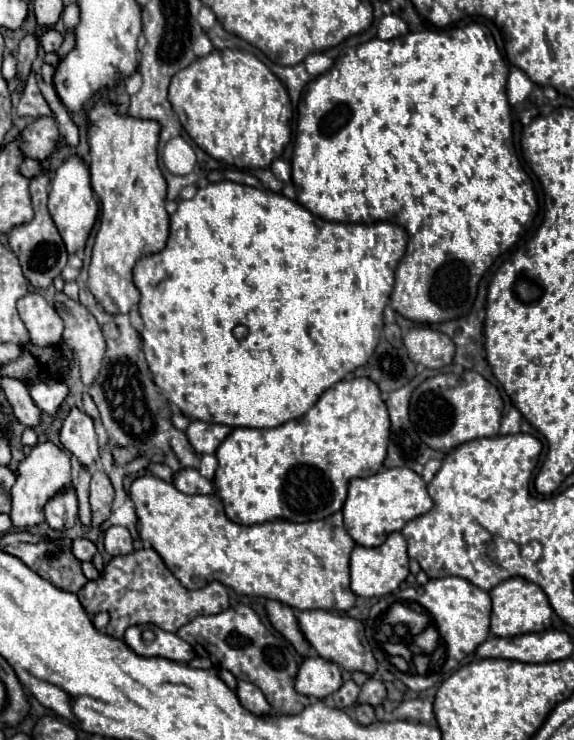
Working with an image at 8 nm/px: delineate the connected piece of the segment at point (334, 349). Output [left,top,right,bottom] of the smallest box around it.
[132,180,408,428]

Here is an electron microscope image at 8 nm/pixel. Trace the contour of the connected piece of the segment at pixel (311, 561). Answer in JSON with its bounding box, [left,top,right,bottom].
[128,474,356,610]

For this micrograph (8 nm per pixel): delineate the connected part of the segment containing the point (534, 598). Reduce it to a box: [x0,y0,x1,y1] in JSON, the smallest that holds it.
[490,576,552,638]

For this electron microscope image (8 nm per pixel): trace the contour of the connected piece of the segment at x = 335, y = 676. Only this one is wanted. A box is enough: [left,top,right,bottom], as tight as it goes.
[296,656,342,698]

